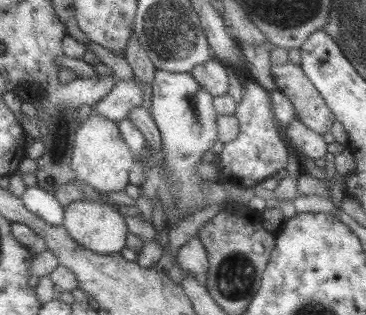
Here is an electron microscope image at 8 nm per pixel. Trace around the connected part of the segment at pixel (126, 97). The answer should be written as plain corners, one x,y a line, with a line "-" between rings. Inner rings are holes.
136,76
130,82
116,79
110,92
93,105
91,110
100,114
102,118
114,120
116,123
118,120
126,119
130,108
136,108
142,104
142,97
144,97
142,83
144,82
138,80

